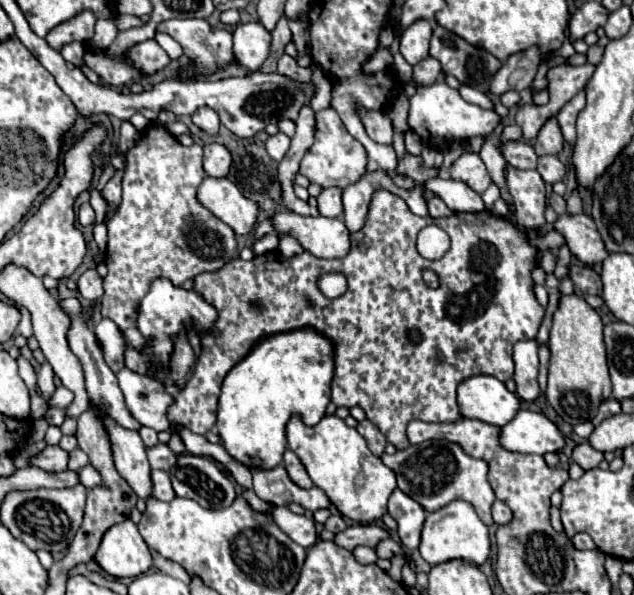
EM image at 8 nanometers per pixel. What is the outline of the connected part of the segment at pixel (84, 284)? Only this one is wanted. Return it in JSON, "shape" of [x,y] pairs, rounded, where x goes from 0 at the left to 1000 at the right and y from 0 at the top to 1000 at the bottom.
{"shape":[[[140,450],[121,471],[121,487],[131,501],[150,508],[153,501],[162,497],[162,467],[153,461],[150,450]]]}

